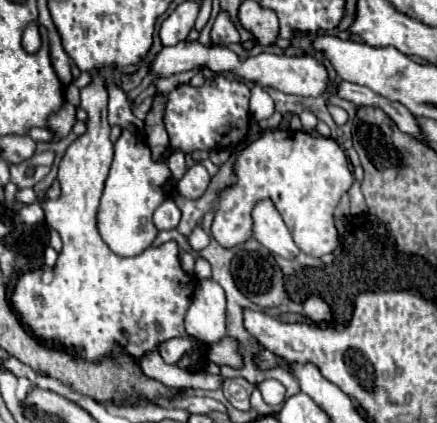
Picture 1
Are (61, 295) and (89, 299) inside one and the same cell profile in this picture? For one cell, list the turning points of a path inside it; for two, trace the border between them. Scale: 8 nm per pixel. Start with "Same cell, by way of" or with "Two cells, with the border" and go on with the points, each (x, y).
Same cell, by way of (75, 296)

